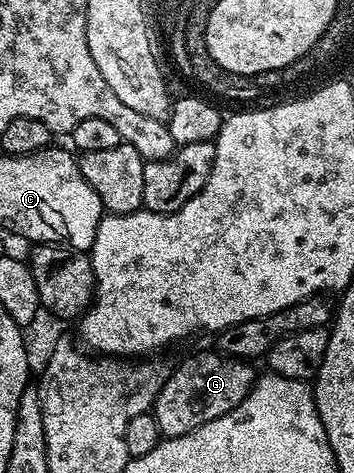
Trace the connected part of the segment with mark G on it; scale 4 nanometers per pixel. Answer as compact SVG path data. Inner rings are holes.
M218 351L195 353L167 374L167 381L155 396L153 412L157 427L164 438L180 437L198 425L209 423L233 411L255 386L257 373L248 362L237 357L225 357Z

